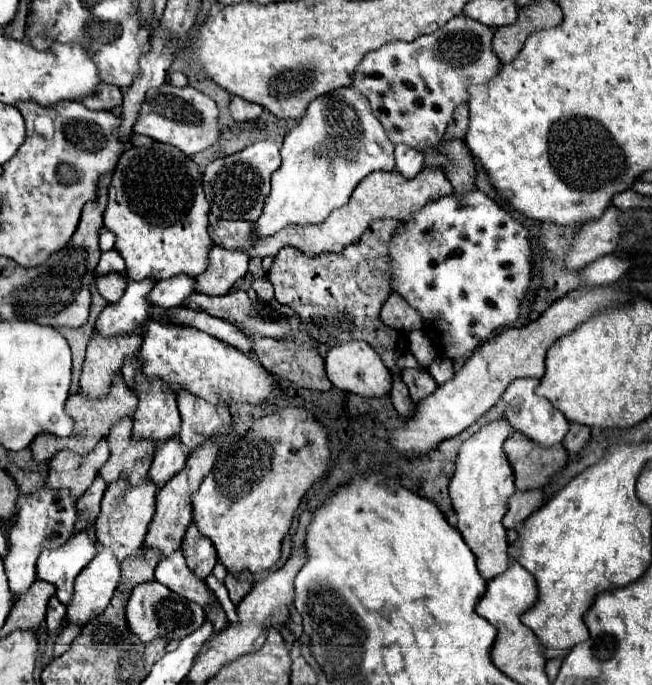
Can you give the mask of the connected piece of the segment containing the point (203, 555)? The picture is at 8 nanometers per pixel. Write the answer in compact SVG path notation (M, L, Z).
M192 523L184 535L184 543L182 543L182 551L186 557L188 567L200 577L206 579L212 573L212 567L216 565L216 549L210 543L210 539L206 539L196 523Z

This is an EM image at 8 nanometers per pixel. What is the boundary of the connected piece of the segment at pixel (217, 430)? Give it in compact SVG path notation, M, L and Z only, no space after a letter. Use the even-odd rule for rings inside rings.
M180 391L178 409L182 417L180 441L190 449L196 449L212 437L228 435L234 431L230 411L224 405L212 405L200 397Z

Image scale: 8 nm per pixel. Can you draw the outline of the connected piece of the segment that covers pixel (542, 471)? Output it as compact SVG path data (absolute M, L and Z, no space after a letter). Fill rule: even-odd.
M518 431L506 439L504 451L514 471L514 483L518 491L542 489L568 463L568 453L562 443L540 447Z

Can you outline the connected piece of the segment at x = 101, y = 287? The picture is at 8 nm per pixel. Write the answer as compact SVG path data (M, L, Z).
M118 273L102 275L96 279L96 287L108 303L114 303L122 297L122 291L126 291L126 283L128 283L128 279L124 275L118 275Z

